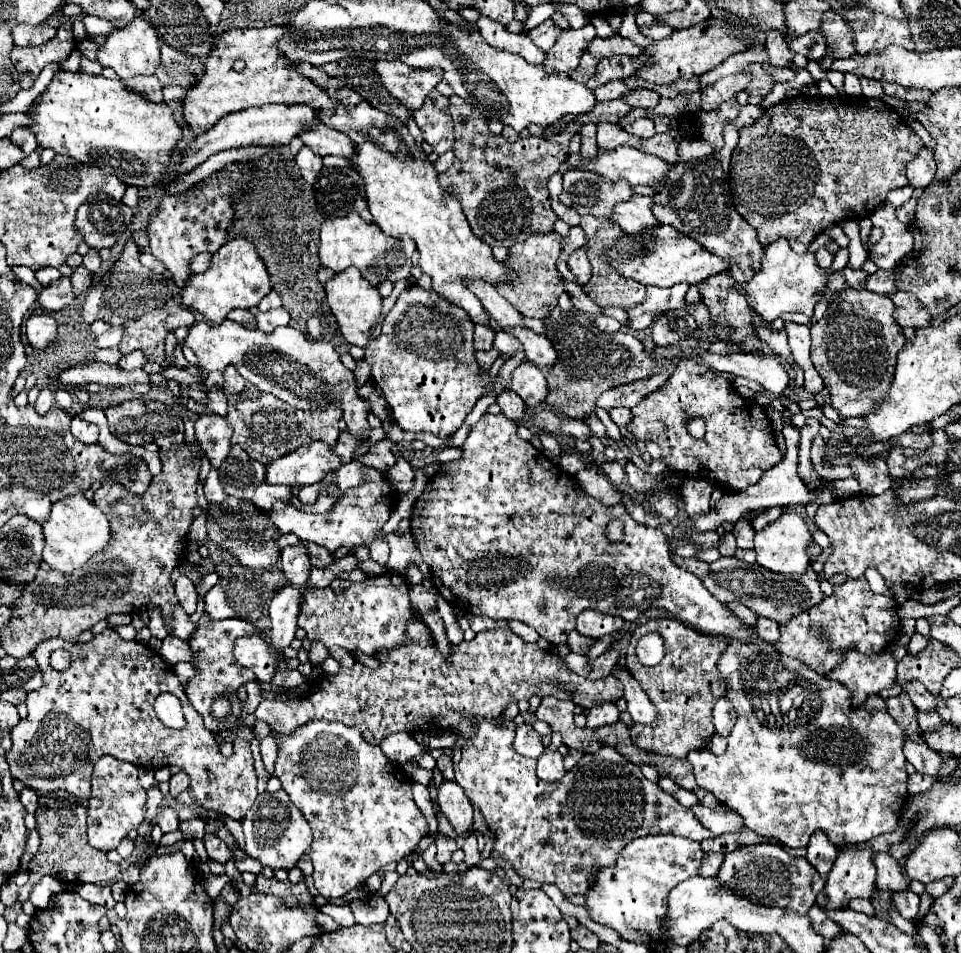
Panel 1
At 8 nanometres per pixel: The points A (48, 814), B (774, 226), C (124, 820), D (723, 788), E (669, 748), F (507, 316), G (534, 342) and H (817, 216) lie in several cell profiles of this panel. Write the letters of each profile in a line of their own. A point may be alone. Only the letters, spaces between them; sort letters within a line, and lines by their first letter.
A
B H
C
D
E
F
G

